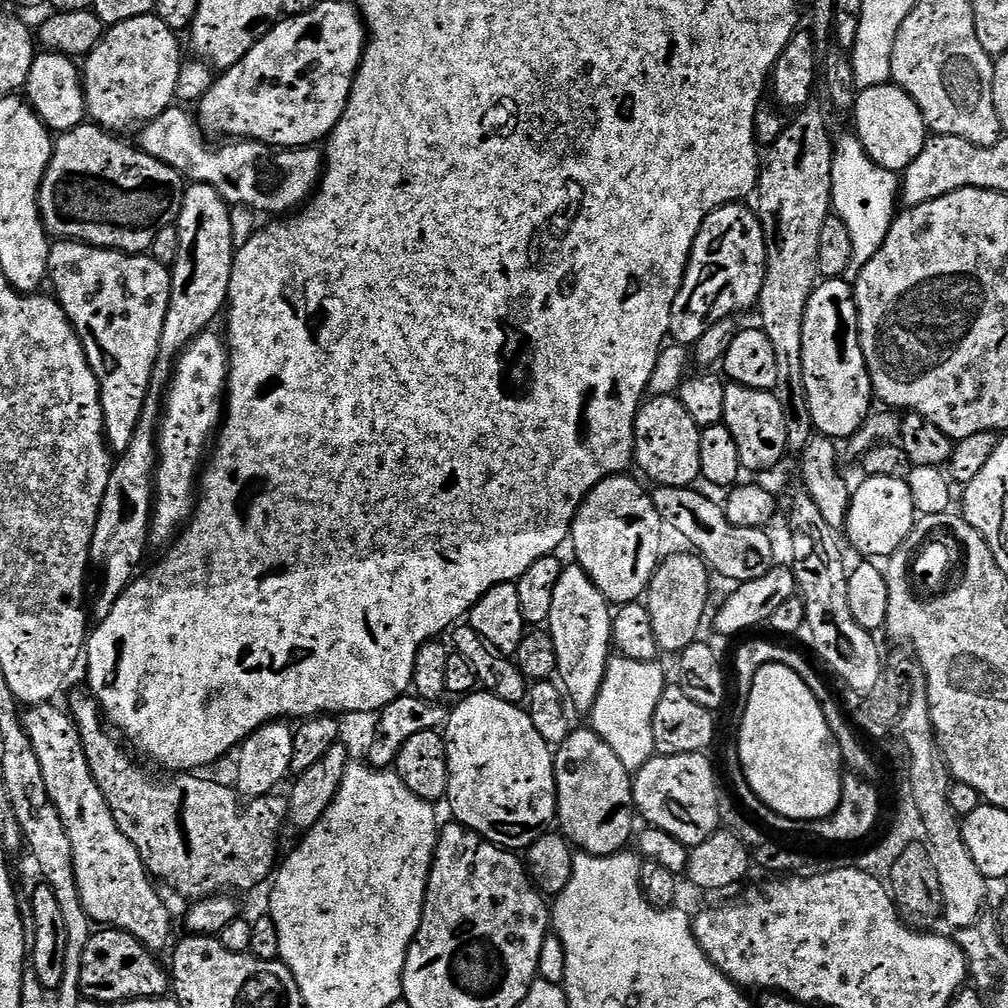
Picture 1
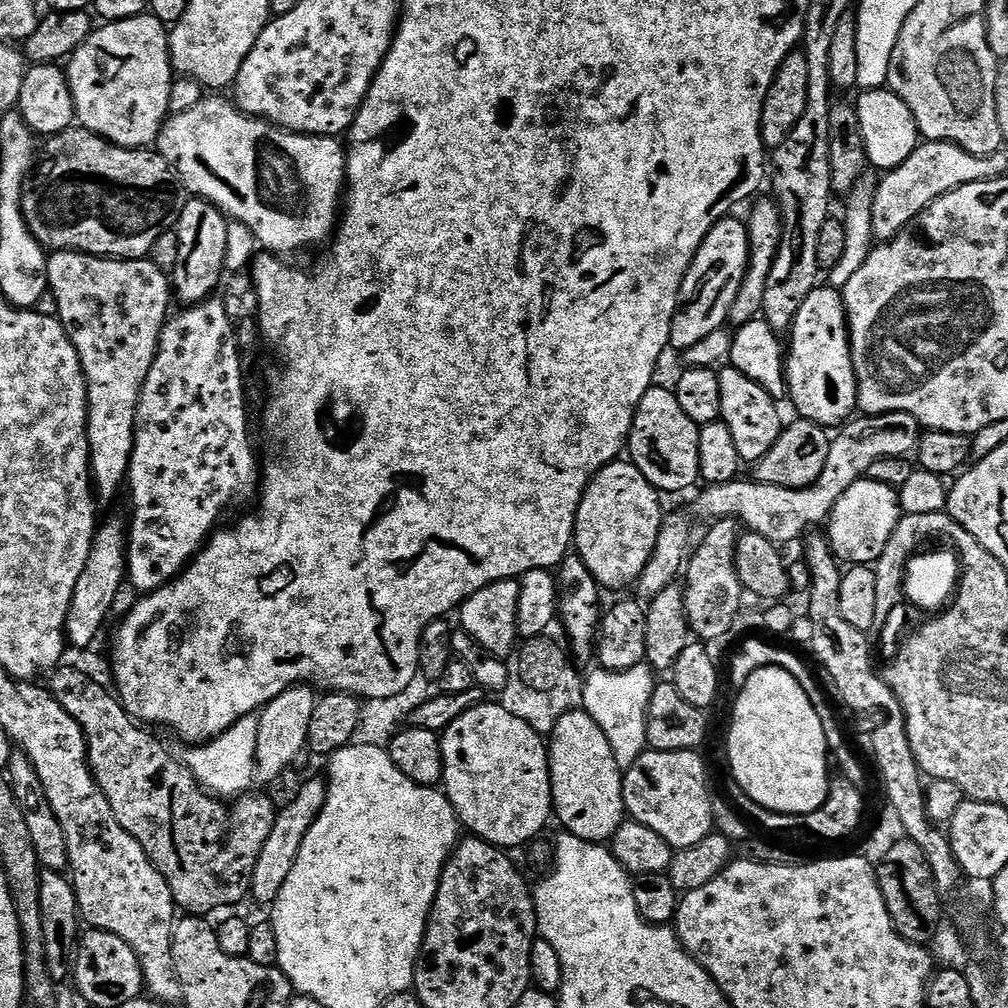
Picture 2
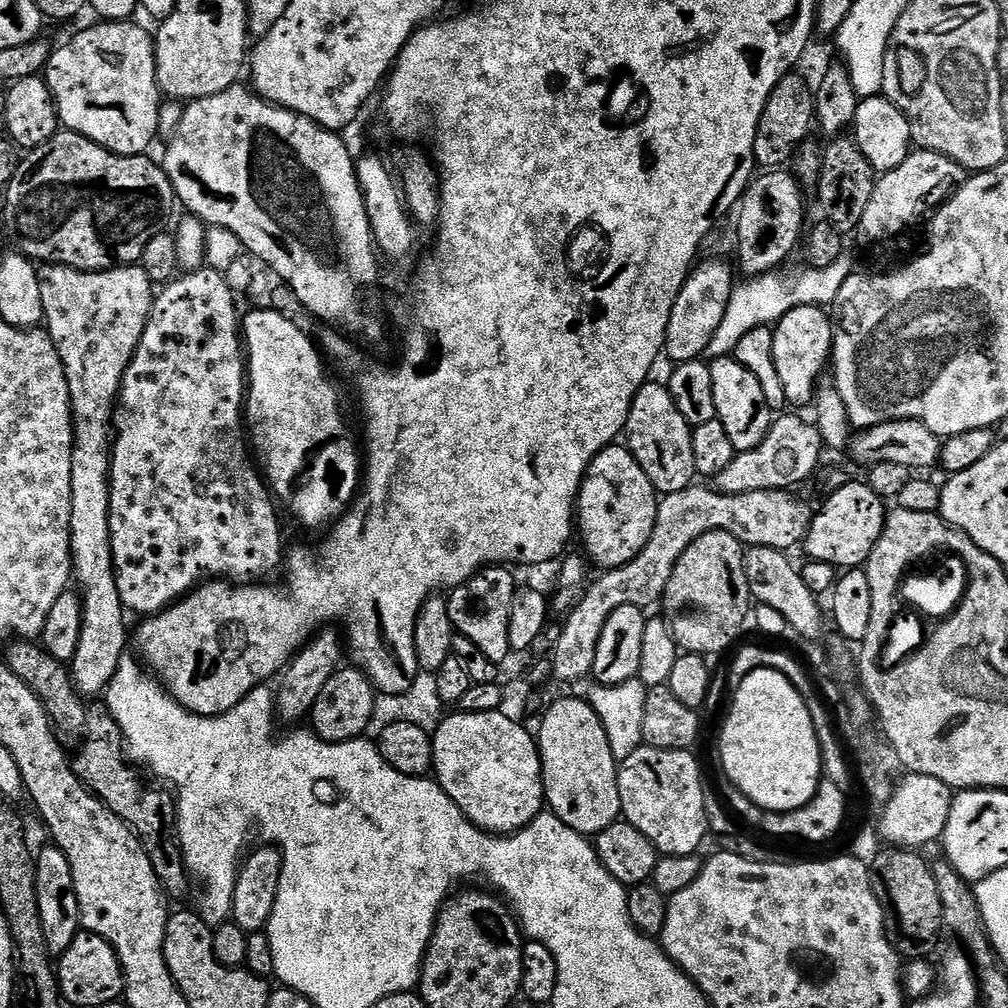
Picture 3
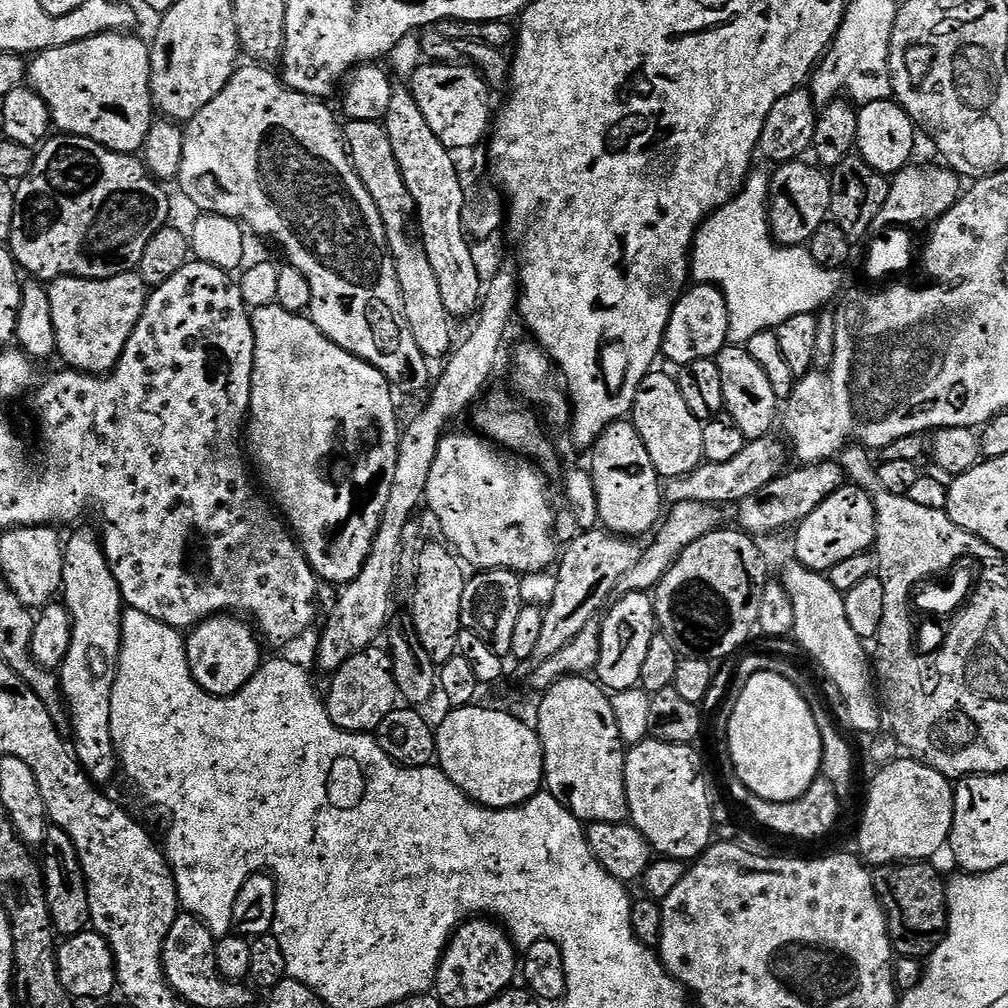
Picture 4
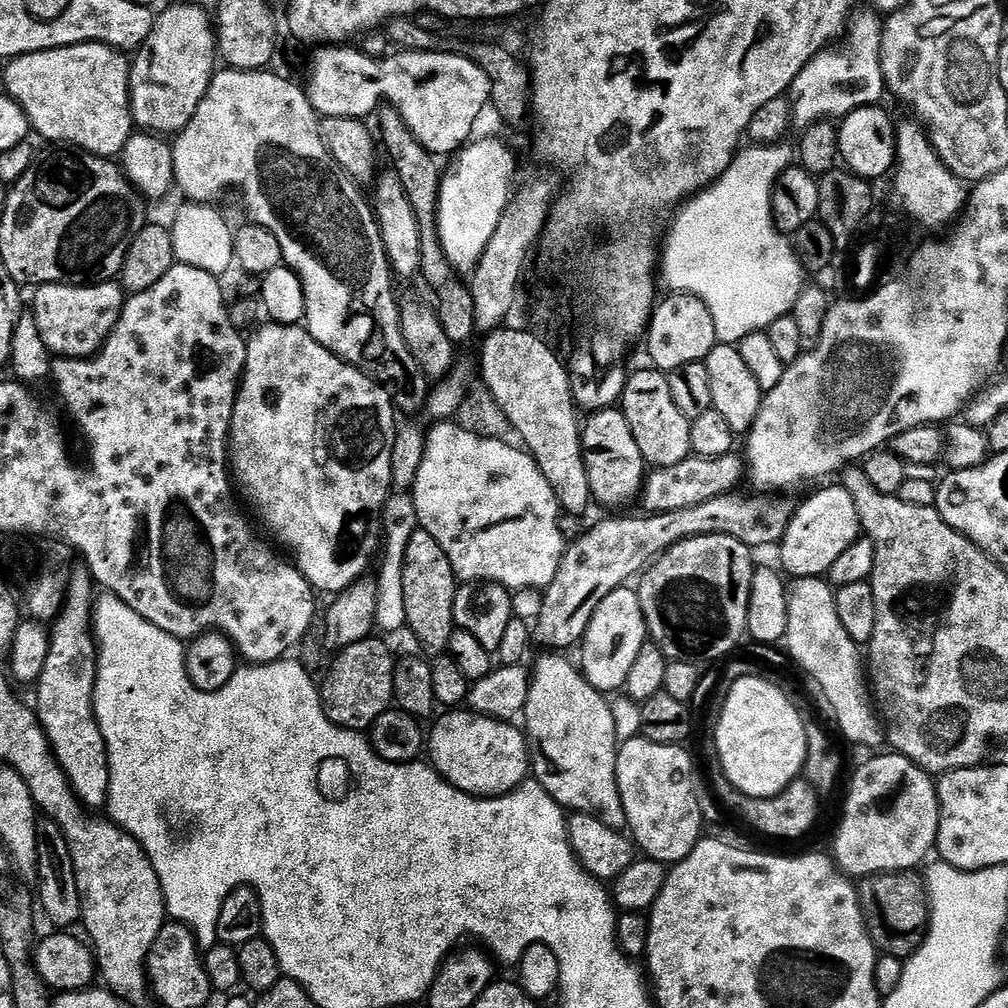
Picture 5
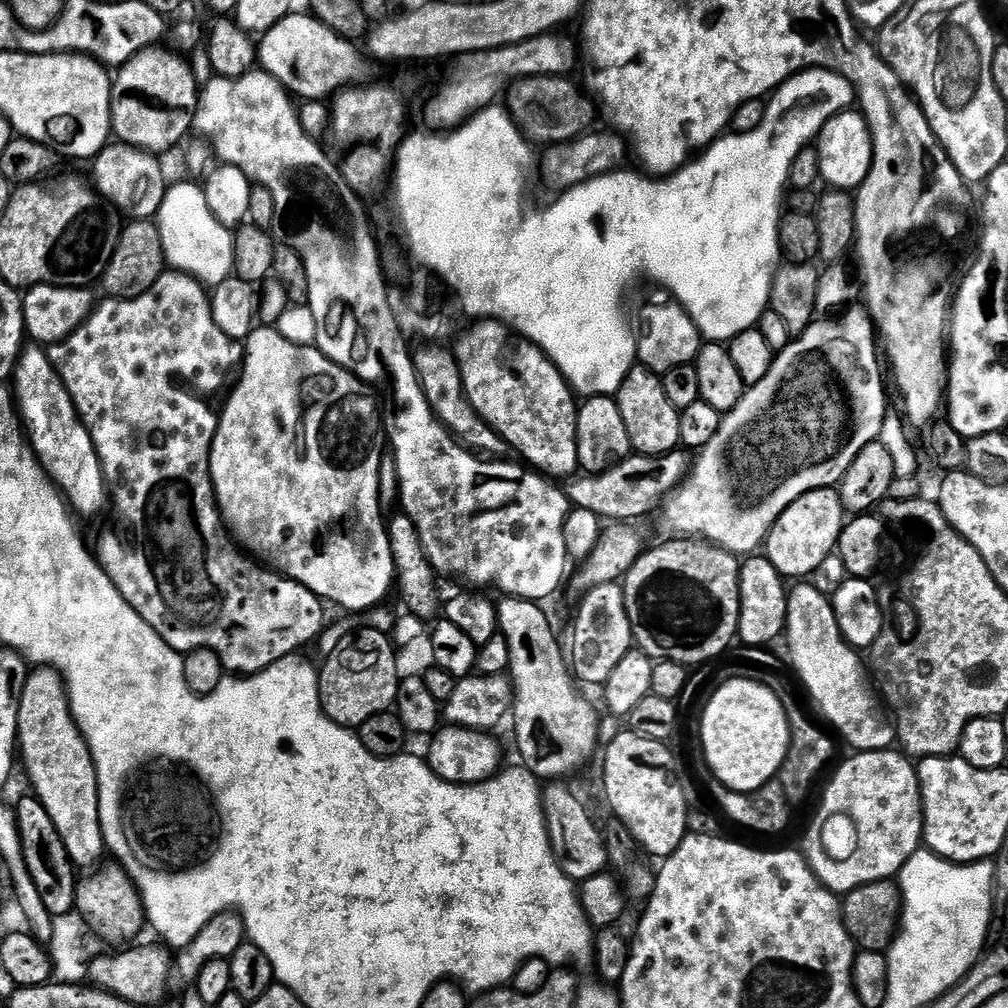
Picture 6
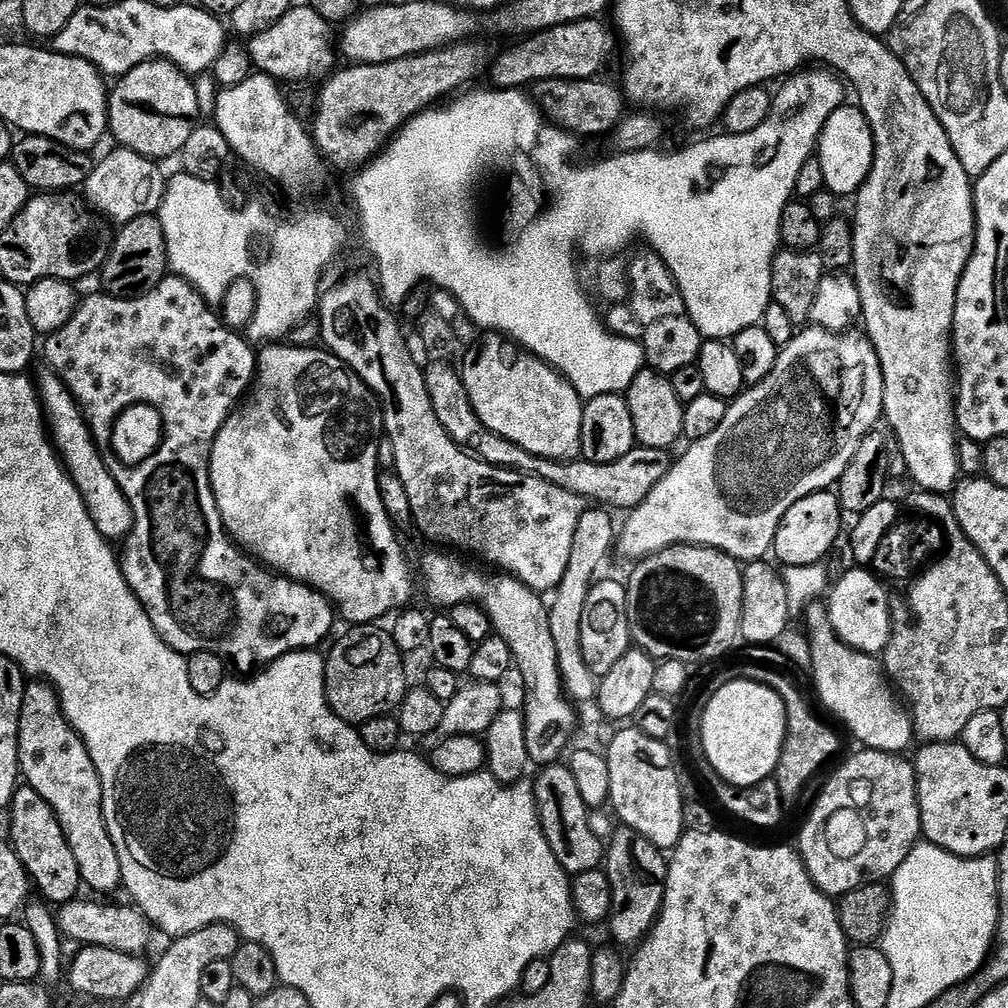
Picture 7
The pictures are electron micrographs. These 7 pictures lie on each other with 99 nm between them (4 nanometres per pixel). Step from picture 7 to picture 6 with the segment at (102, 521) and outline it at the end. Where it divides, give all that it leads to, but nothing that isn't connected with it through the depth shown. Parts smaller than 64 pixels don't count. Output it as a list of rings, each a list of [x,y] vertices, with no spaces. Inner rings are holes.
[[[39,345],[29,346],[21,351],[16,371],[12,375],[18,396],[16,406],[19,415],[38,459],[64,493],[71,509],[78,516],[94,516],[107,505],[108,486],[93,438],[77,414],[71,394],[52,365],[49,353]]]

